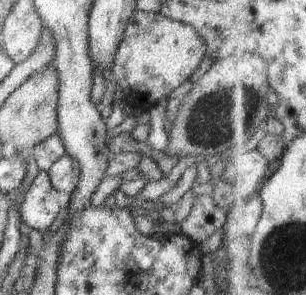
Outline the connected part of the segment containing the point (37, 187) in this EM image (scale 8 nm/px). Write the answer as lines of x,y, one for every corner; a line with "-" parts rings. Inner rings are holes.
39,171
20,205
20,217
31,229
45,232
56,220
61,205
48,172

